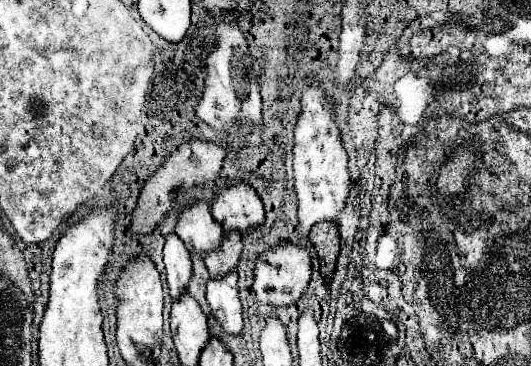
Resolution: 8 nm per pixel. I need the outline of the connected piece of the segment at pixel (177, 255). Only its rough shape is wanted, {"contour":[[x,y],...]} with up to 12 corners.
{"contour":[[176,233],[166,237],[164,265],[170,297],[192,277],[192,259]]}

